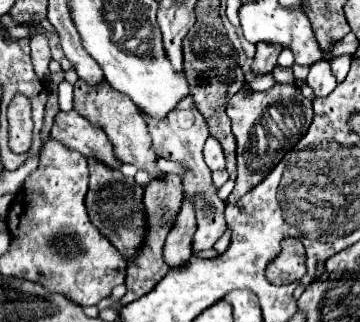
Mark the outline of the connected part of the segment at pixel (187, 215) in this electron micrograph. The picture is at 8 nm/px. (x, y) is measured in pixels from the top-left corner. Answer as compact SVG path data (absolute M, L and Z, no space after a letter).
M184 199L164 245L164 259L170 267L180 267L192 257L192 235L196 231L194 203Z

